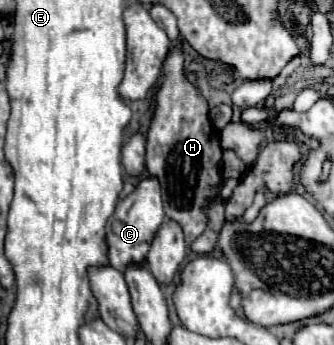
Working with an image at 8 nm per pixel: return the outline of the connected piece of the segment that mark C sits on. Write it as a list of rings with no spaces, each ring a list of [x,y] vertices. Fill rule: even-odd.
[[[142,177],[136,189],[116,205],[114,215],[108,219],[106,245],[108,245],[110,265],[124,271],[128,265],[144,263],[152,237],[162,221],[164,221],[164,213],[162,213],[162,199],[160,199],[160,183],[156,181],[156,177]]]

